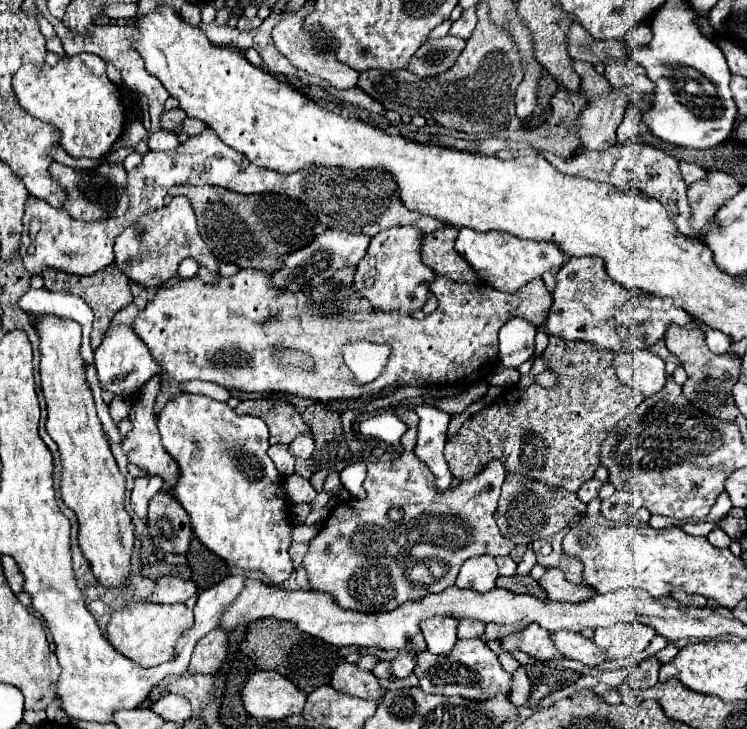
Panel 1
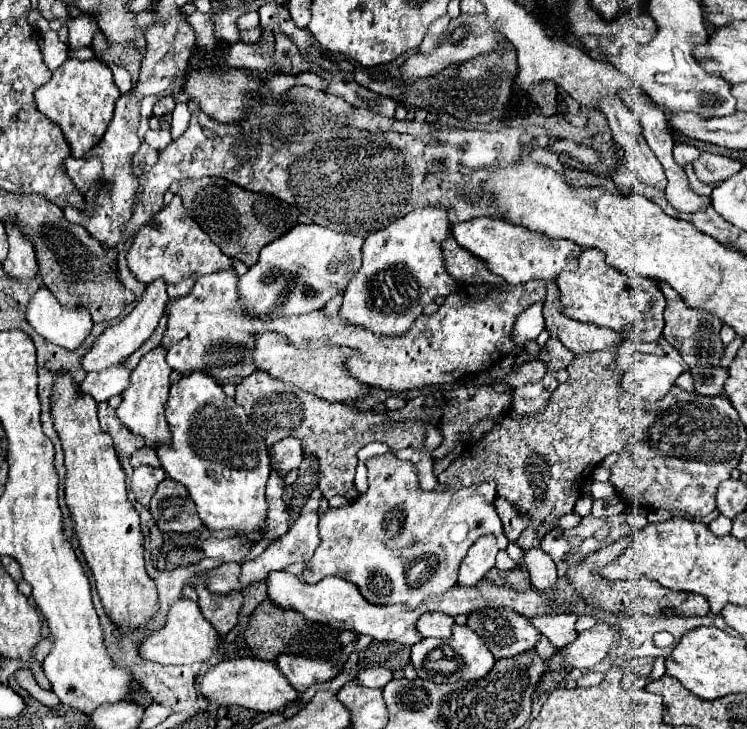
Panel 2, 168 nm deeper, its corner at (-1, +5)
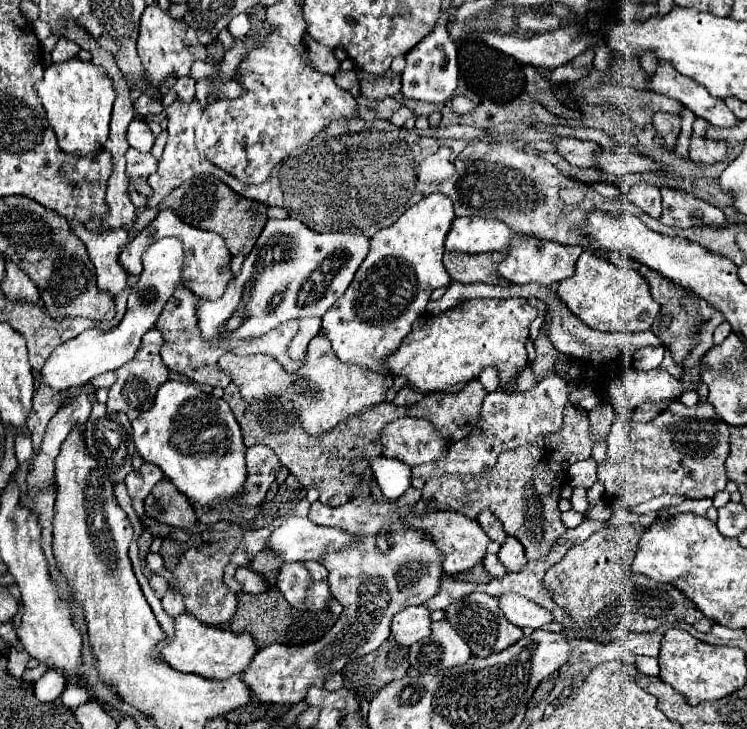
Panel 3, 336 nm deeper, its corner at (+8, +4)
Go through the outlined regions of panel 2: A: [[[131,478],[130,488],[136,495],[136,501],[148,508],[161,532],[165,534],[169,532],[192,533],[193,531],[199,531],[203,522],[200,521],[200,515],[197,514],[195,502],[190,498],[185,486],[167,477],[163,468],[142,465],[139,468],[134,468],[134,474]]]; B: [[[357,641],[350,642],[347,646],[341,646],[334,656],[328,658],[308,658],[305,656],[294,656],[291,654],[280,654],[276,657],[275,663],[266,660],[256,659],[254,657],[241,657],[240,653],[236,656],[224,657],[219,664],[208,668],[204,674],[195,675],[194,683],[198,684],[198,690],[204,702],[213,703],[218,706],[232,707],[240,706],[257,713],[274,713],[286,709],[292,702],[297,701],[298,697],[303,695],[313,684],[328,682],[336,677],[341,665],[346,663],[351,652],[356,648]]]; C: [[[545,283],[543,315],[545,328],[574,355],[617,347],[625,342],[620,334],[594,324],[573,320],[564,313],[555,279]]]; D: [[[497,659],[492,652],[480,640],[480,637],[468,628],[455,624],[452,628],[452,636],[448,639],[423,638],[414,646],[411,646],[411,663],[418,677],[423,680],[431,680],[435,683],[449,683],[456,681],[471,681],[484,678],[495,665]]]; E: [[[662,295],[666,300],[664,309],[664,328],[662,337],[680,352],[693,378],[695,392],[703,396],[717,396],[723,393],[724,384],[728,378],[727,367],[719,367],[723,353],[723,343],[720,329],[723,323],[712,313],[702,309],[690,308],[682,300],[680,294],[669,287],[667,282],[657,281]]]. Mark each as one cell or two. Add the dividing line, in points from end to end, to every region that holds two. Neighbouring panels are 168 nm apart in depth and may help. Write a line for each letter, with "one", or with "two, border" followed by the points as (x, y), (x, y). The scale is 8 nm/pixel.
A: two, border (166, 476), (157, 485), (147, 507)
B: two, border (275, 663), (274, 665), (277, 669), (300, 695)
C: one
D: one
E: one

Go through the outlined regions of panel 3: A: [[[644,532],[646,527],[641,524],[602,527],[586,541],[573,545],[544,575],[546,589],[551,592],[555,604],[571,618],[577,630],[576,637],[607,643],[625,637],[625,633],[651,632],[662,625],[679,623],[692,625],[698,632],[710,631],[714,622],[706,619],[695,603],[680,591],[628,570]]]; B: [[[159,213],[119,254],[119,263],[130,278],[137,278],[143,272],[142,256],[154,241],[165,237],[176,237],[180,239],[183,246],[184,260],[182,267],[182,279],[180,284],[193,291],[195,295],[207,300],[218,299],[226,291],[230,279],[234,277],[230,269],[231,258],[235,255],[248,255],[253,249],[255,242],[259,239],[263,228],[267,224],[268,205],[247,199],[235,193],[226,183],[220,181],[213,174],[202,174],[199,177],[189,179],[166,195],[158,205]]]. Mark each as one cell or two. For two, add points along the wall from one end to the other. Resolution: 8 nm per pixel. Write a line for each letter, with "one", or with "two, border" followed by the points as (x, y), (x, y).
A: one
B: two, border (160, 210), (170, 208), (188, 224), (216, 232), (224, 241), (231, 256)

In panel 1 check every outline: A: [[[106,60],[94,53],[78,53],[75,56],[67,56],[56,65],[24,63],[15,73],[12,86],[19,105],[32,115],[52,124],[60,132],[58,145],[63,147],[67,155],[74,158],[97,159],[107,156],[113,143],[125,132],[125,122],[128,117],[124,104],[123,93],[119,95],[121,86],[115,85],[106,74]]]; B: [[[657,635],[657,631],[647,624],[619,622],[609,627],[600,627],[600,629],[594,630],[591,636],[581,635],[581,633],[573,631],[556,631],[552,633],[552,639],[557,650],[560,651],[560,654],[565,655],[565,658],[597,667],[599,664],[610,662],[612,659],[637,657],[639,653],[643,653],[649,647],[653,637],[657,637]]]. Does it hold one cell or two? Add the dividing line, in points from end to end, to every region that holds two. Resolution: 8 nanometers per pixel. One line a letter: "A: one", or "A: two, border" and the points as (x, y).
A: one
B: two, border (591, 636), (592, 640), (611, 659)

